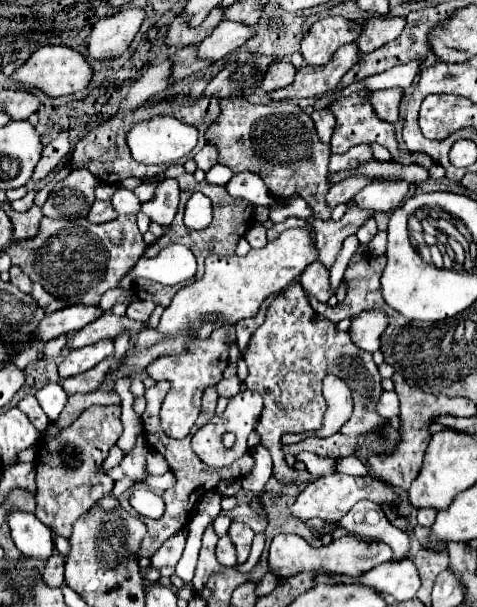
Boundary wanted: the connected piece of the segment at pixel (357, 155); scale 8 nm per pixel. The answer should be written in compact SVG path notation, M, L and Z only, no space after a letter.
M358 145L352 147L350 151L342 155L332 155L330 157L330 171L342 171L342 169L354 169L360 163L366 163L372 159L372 151L368 145Z

